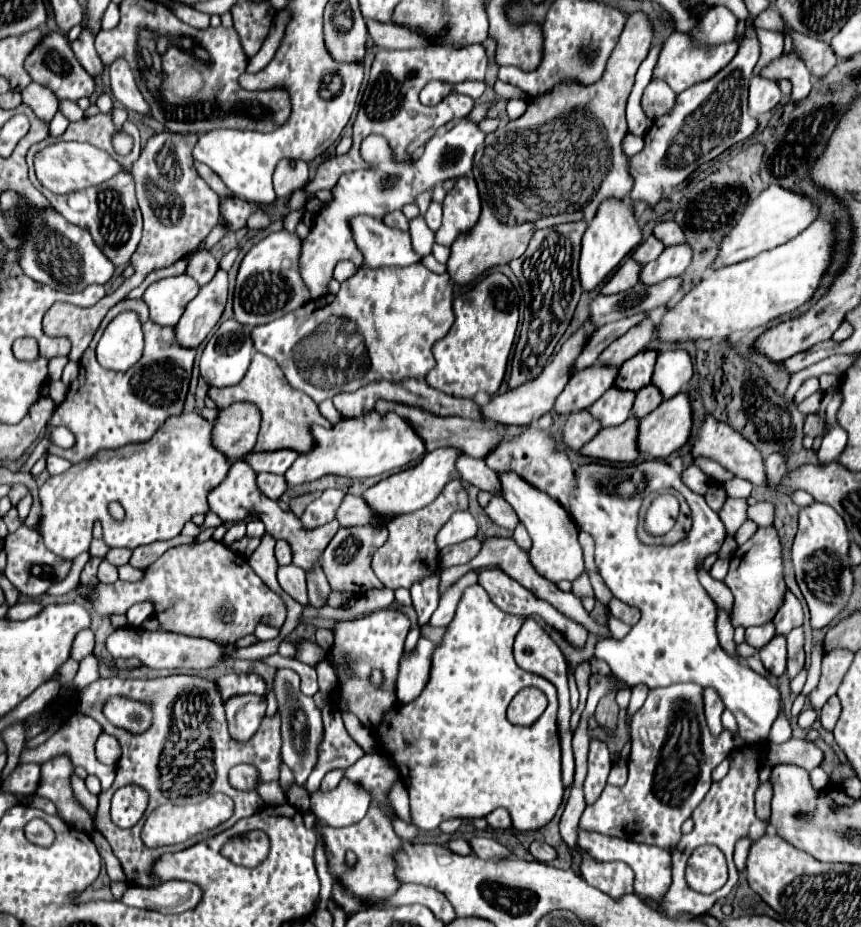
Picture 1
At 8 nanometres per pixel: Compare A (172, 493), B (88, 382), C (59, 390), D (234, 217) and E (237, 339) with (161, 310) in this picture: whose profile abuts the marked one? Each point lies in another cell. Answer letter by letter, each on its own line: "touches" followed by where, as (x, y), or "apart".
A: apart
B: touches (151, 318)
C: apart
D: apart
E: apart

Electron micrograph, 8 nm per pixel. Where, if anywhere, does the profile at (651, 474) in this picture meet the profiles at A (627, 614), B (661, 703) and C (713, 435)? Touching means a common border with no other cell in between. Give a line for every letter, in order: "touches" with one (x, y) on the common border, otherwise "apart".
A: touches (631, 605)
B: touches (678, 682)
C: apart

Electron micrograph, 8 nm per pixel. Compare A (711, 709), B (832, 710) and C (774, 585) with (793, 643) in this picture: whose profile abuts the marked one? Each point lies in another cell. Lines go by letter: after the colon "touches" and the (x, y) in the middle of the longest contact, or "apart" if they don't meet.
A: apart
B: apart
C: apart

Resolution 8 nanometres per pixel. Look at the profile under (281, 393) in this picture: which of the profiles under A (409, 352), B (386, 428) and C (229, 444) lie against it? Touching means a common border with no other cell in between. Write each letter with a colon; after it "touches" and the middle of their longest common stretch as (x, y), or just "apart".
A: touches (286, 377)
B: touches (313, 436)
C: touches (258, 410)

